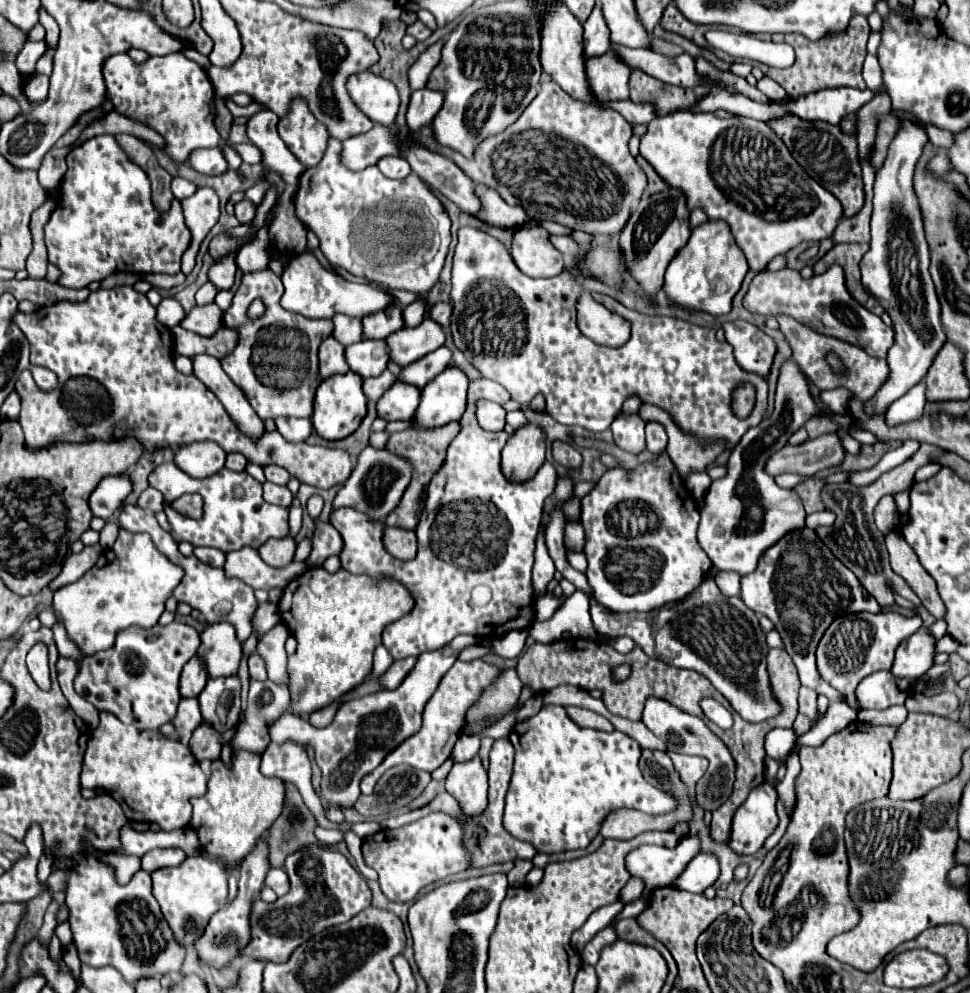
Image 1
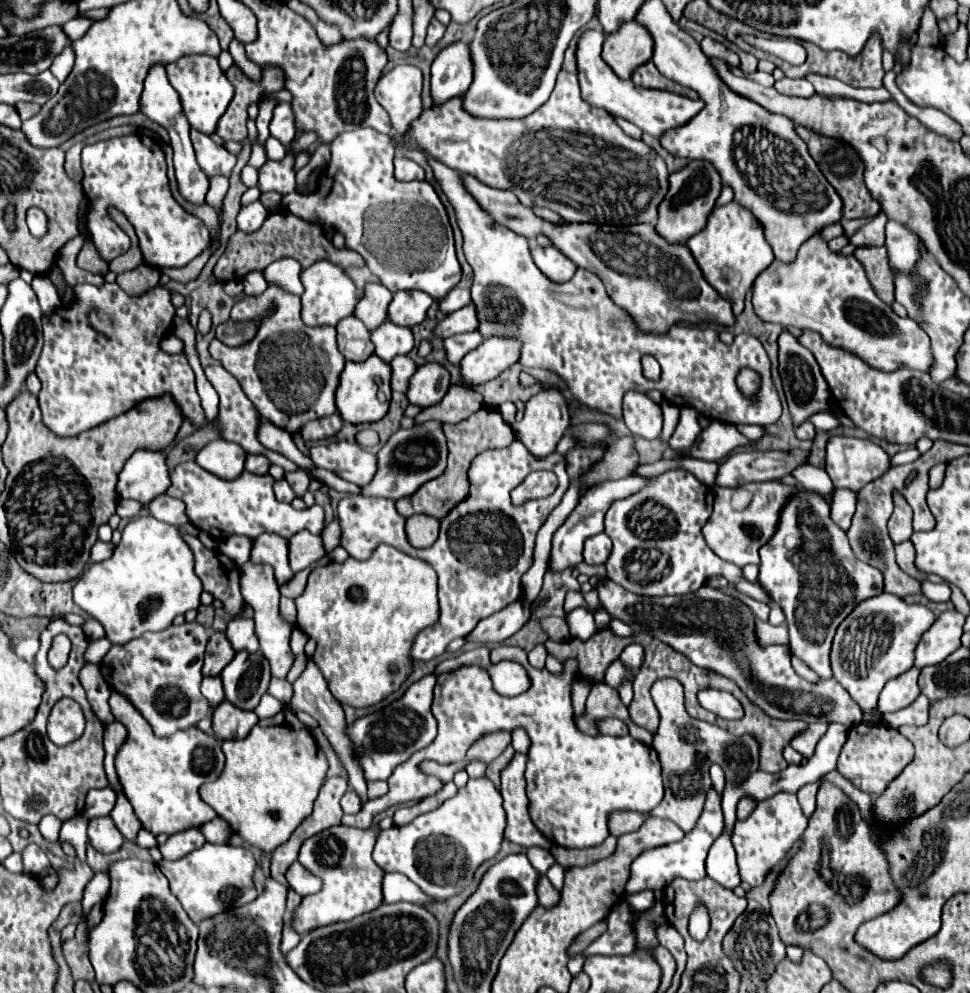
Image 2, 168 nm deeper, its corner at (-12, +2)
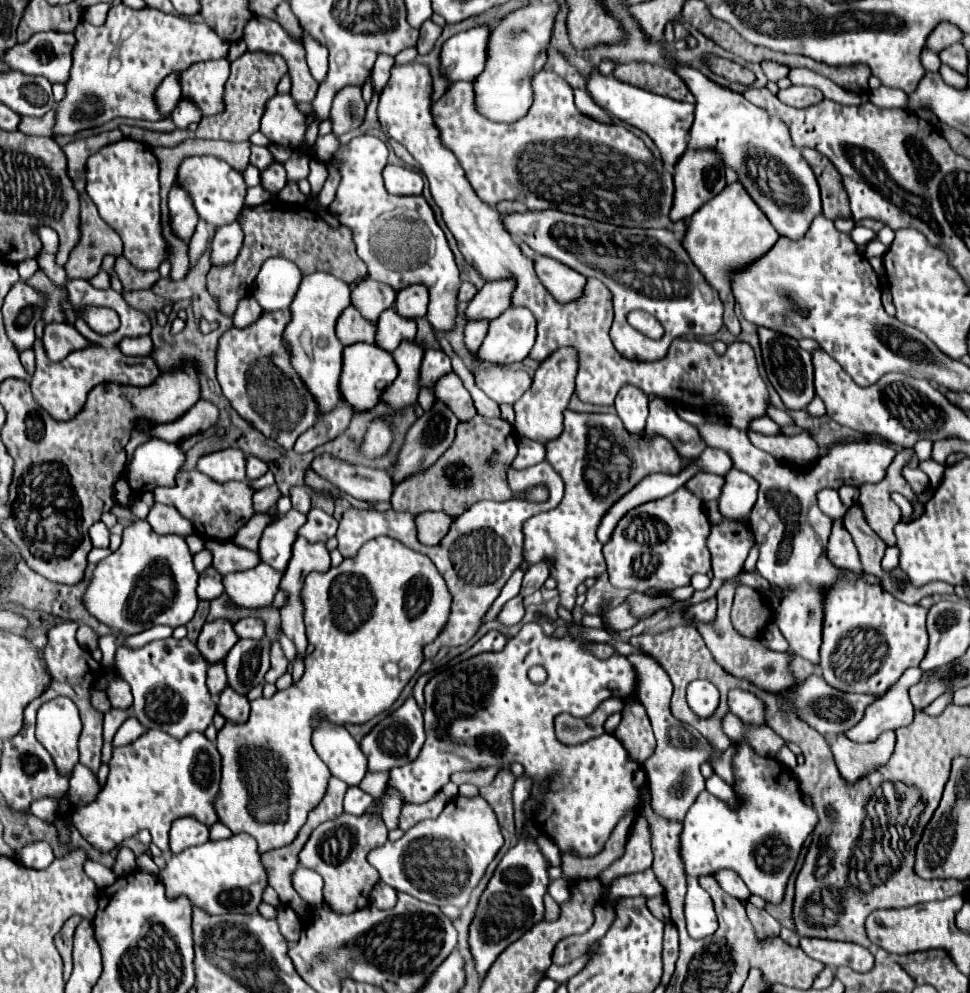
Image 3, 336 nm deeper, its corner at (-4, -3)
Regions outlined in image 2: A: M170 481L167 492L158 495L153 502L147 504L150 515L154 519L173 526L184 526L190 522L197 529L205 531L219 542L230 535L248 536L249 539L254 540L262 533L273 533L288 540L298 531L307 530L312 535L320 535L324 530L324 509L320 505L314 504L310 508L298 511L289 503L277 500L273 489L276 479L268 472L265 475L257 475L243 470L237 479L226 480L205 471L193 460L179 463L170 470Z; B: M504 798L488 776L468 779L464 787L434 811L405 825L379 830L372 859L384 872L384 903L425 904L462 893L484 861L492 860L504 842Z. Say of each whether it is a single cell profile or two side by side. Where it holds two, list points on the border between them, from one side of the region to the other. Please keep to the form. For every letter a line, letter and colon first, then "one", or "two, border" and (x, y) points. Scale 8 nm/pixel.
A: two, border (165, 492), (177, 497), (185, 505), (185, 513), (189, 521)
B: two, border (384, 872), (396, 871), (404, 874), (432, 899)

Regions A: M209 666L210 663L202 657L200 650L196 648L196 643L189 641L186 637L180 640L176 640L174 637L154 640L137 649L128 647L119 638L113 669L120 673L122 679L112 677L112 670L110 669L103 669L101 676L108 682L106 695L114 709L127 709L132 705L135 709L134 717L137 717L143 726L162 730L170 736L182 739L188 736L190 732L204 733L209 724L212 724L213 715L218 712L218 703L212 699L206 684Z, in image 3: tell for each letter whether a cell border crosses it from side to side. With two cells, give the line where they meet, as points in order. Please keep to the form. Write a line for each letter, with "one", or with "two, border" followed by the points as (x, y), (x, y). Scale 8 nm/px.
A: two, border (122, 678), (130, 688), (133, 699), (132, 704)

